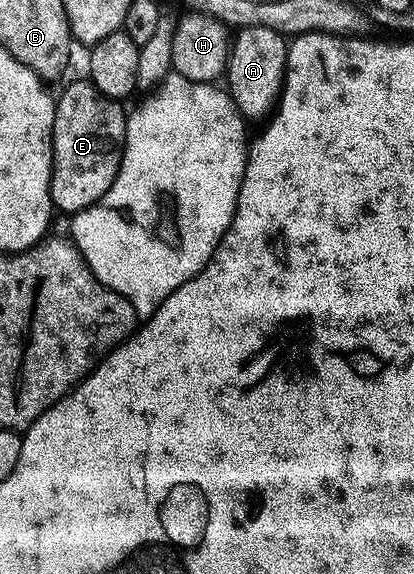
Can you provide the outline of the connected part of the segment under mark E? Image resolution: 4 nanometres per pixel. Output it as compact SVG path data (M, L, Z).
M81 78L68 84L55 97L56 113L52 131L52 181L50 198L52 207L57 213L75 214L83 208L90 207L114 182L120 169L120 158L124 155L124 132L128 128L126 112L120 109L117 101L102 95L87 79Z

